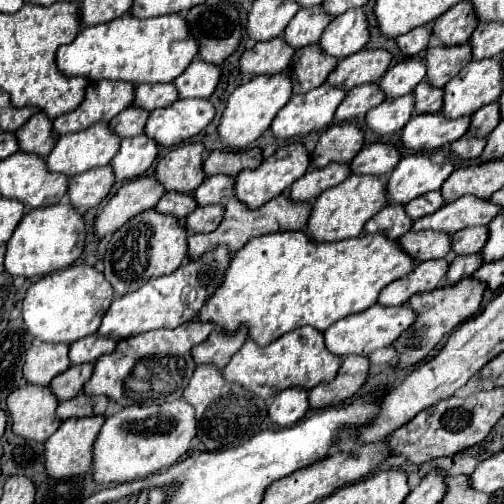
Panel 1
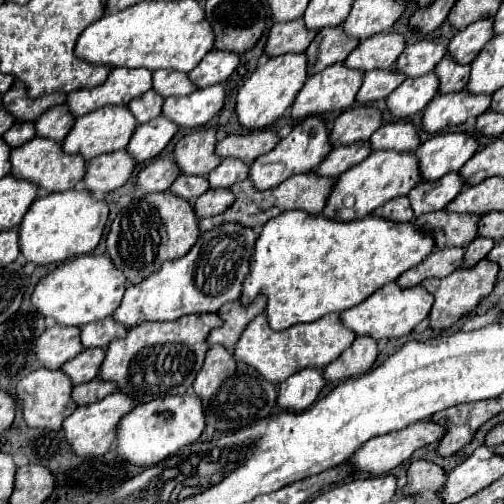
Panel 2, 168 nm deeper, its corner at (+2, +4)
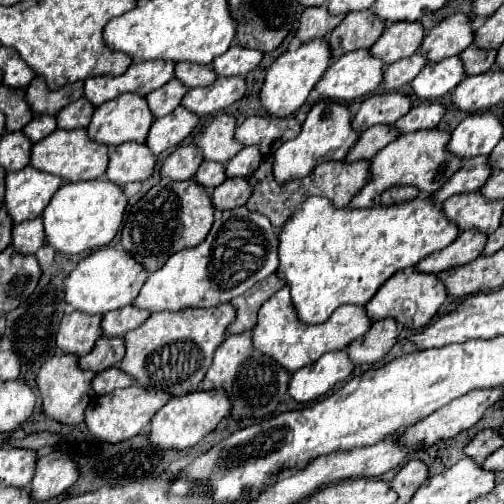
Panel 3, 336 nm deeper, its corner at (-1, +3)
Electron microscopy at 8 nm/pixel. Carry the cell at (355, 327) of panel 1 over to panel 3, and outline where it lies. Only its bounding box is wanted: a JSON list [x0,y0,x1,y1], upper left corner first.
[364,268,446,330]

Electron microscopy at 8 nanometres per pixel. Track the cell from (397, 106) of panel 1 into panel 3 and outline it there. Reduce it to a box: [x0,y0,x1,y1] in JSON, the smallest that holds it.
[410,56,464,100]

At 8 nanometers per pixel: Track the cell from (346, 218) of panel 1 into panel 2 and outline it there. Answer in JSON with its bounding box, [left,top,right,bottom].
[323,151,421,221]

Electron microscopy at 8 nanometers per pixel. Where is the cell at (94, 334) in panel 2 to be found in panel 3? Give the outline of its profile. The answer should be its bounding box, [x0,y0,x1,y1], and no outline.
[100,306,150,338]

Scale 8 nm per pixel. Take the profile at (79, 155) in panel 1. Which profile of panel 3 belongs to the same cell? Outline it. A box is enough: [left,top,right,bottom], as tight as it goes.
[86,94,152,146]

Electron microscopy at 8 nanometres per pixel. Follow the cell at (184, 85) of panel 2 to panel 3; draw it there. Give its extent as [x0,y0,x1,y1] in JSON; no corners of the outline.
[174,64,216,88]

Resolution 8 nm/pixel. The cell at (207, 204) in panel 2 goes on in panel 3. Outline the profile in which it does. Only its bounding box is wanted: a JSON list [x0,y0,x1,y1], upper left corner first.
[212,178,252,210]

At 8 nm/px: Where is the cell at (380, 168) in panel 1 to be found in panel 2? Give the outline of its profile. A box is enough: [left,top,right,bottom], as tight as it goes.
[371,121,419,151]

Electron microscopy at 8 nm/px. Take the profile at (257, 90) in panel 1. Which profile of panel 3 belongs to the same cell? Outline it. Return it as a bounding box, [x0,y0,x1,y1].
[260,38,330,118]

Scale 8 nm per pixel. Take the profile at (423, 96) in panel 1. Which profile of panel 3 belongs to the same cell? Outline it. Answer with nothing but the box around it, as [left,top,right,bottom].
[460,48,496,76]

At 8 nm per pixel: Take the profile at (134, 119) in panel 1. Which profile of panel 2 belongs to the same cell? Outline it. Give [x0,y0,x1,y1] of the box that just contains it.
[129,89,165,123]

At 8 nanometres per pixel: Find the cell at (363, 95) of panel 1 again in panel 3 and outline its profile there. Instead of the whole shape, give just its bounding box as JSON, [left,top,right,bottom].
[382,52,426,92]

